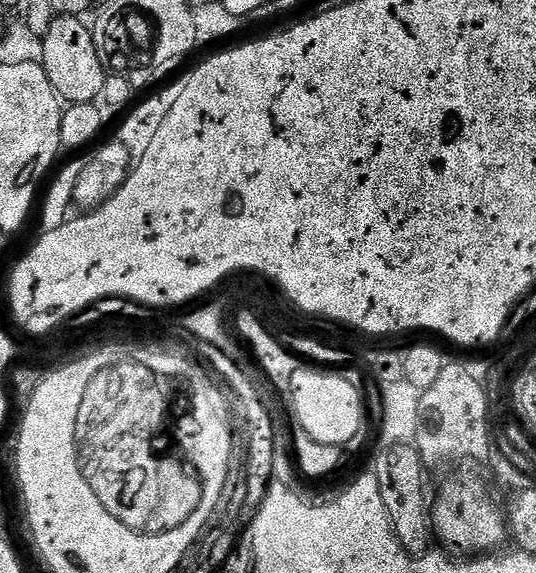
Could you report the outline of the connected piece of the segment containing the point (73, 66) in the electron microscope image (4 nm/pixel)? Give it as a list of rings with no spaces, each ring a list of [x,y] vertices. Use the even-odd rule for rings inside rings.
[[[56,16],[49,30],[41,38],[43,57],[41,63],[55,95],[68,105],[89,104],[98,101],[103,95],[103,83],[108,73],[97,54],[94,31],[88,21],[78,16]]]

